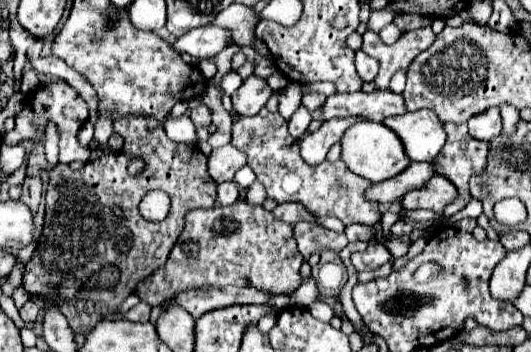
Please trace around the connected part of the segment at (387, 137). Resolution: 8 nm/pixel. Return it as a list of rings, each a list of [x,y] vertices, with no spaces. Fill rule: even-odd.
[[[359,121],[353,127],[349,127],[341,139],[341,147],[343,147],[341,155],[349,169],[365,179],[371,179],[373,183],[399,175],[411,163],[399,135],[393,135],[393,131],[387,125],[375,121]]]

